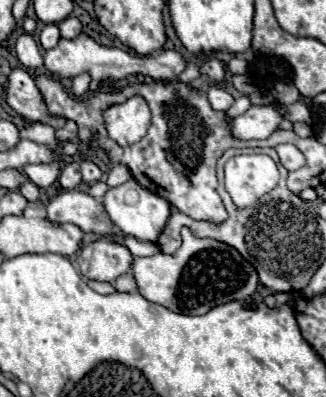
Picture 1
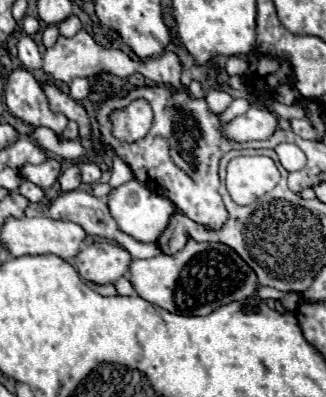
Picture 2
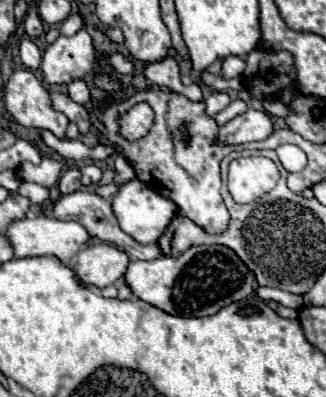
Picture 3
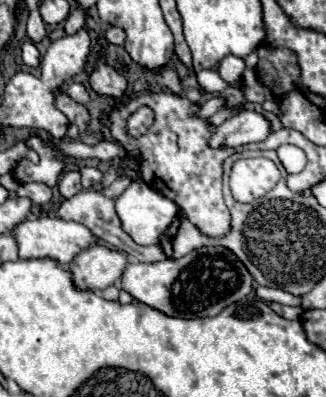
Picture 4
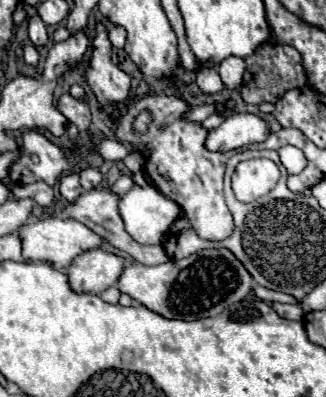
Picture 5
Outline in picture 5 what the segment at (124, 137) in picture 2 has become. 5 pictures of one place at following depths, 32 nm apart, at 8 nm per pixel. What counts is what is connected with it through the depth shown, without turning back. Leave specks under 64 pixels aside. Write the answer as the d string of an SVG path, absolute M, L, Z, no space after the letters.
M144 110L144 112L140 112L136 118L134 118L134 122L132 122L132 128L134 128L134 132L146 132L148 130L148 124L152 122L152 114L148 112L148 110Z

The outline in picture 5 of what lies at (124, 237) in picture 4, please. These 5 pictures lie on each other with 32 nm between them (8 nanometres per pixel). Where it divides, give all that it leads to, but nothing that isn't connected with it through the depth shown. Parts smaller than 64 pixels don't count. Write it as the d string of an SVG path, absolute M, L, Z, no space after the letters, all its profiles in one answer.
M94 188L90 192L82 192L78 196L78 200L74 200L72 204L66 204L64 216L82 222L92 232L102 236L108 244L112 244L114 248L130 254L136 262L142 262L142 264L162 264L164 260L170 260L168 256L164 256L164 248L160 248L160 246L142 246L142 244L136 244L136 240L132 240L132 236L128 236L128 232L124 230L124 224L120 220L118 208L116 208L116 200L118 200L118 196L112 194L108 188Z

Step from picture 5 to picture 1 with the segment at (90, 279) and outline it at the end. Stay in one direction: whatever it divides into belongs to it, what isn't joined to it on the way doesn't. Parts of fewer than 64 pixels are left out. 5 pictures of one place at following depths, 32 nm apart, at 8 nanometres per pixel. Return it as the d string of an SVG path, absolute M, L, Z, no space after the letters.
M94 240L82 246L78 254L82 276L100 282L114 282L118 276L126 274L132 266L132 260L130 250L114 240Z

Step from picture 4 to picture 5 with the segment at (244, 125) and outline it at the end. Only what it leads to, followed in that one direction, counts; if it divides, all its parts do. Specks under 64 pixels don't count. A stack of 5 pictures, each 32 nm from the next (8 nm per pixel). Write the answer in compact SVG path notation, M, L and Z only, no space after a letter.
M250 112L230 114L218 128L210 130L206 138L208 150L236 150L254 142L264 142L268 136L266 122Z

